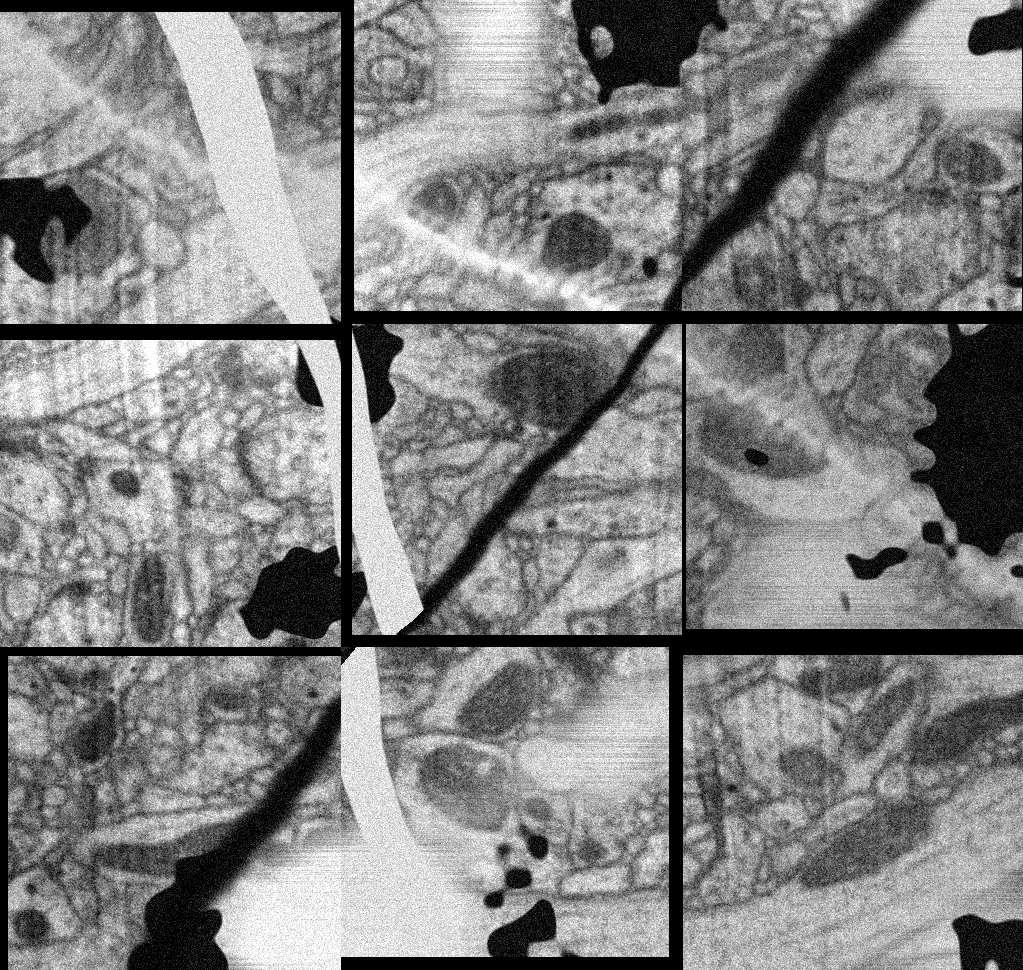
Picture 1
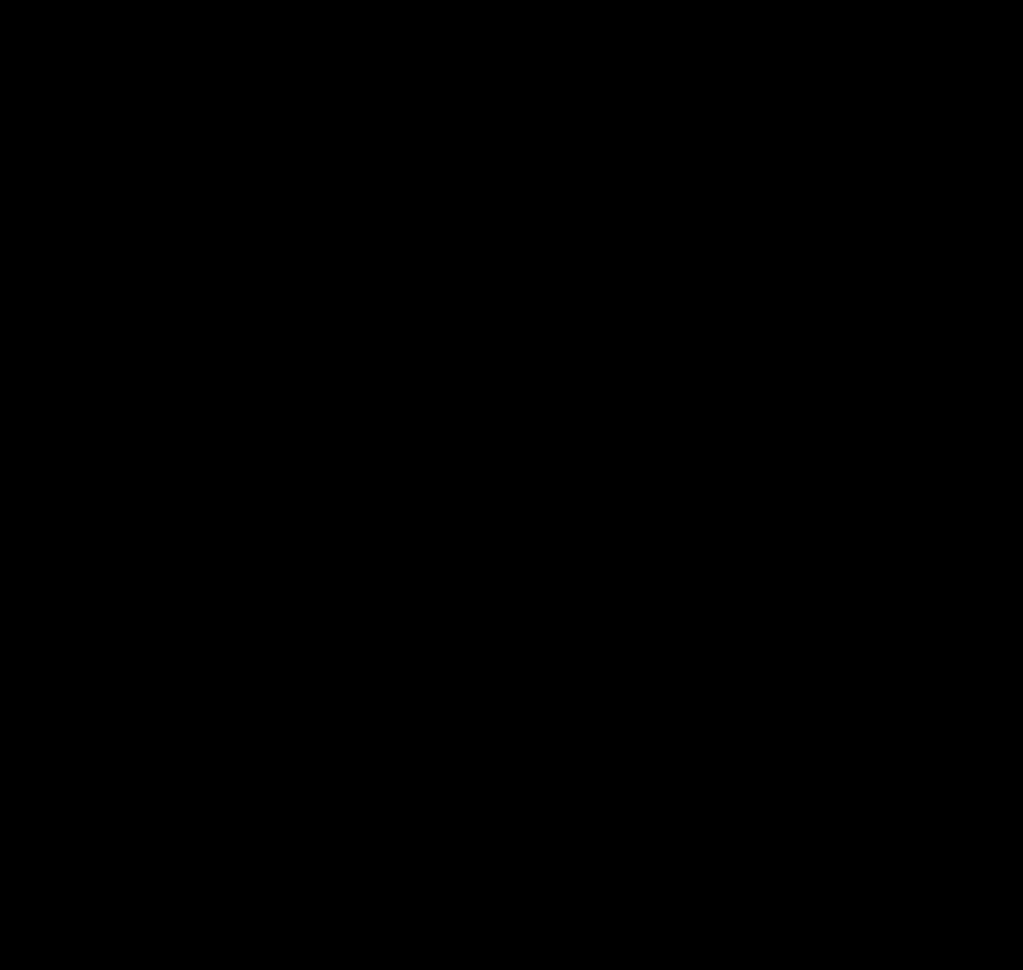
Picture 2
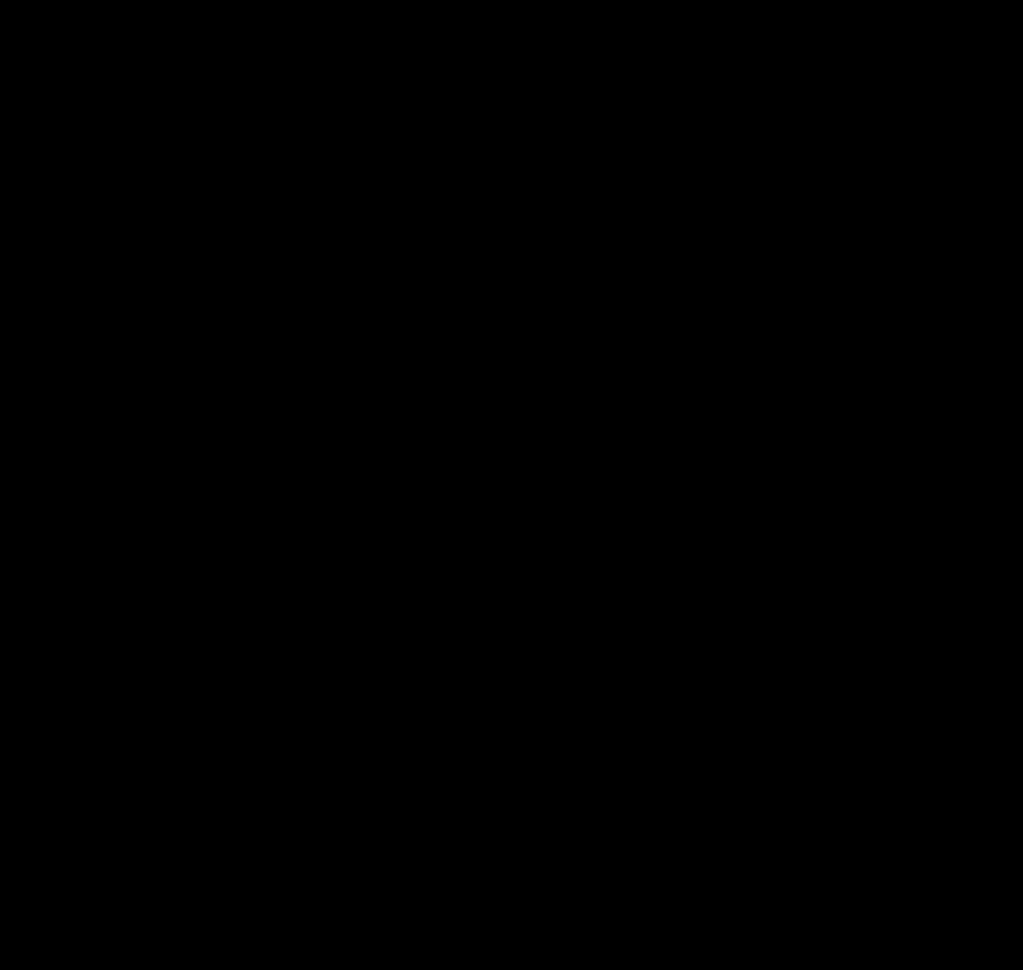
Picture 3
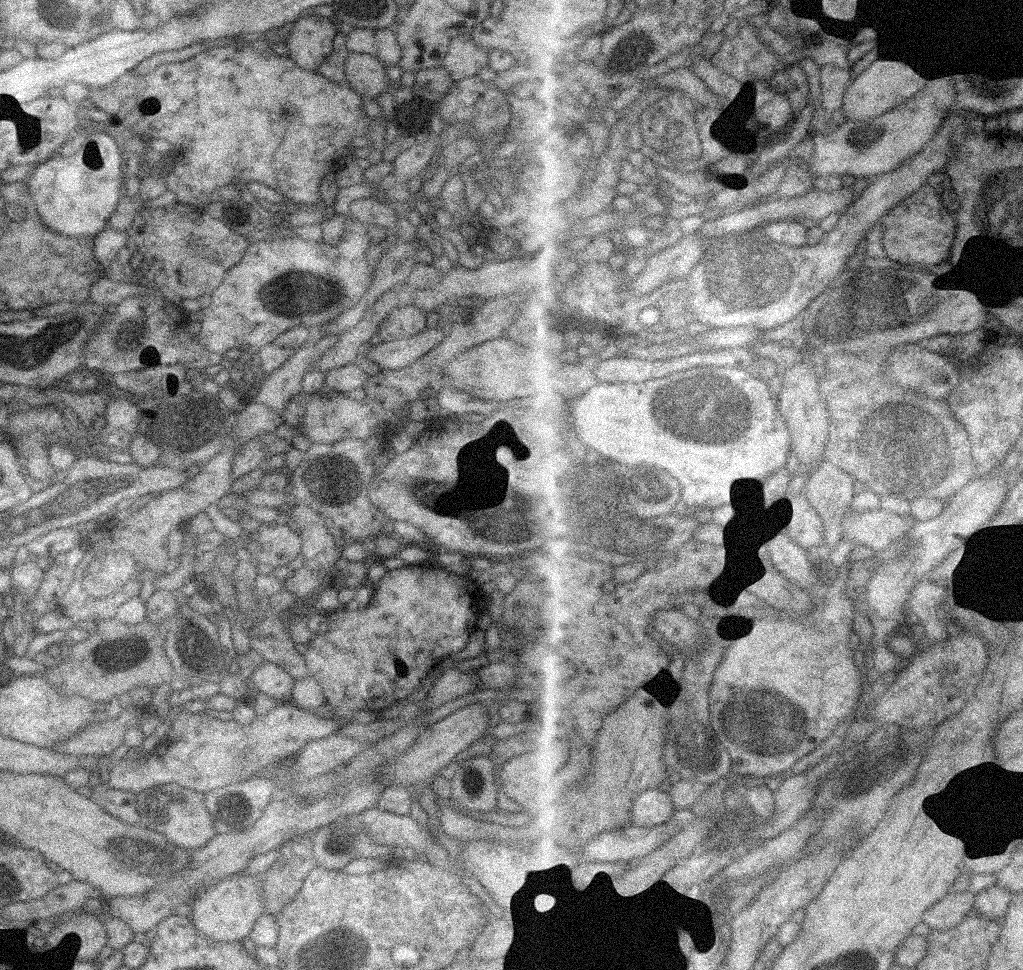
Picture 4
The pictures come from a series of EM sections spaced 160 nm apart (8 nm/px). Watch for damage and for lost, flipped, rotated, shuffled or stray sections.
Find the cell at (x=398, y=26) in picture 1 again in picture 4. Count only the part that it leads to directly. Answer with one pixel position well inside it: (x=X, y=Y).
(x=365, y=75)

